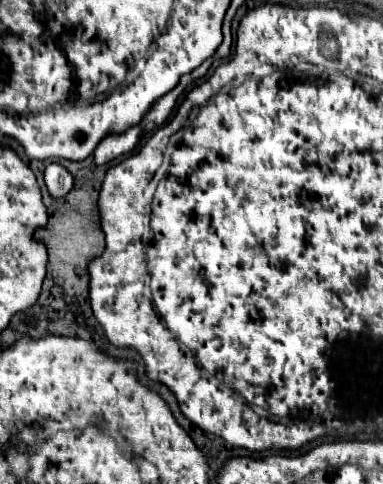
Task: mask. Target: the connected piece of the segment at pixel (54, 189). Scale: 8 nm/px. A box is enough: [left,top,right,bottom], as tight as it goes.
[44,164,74,198]

